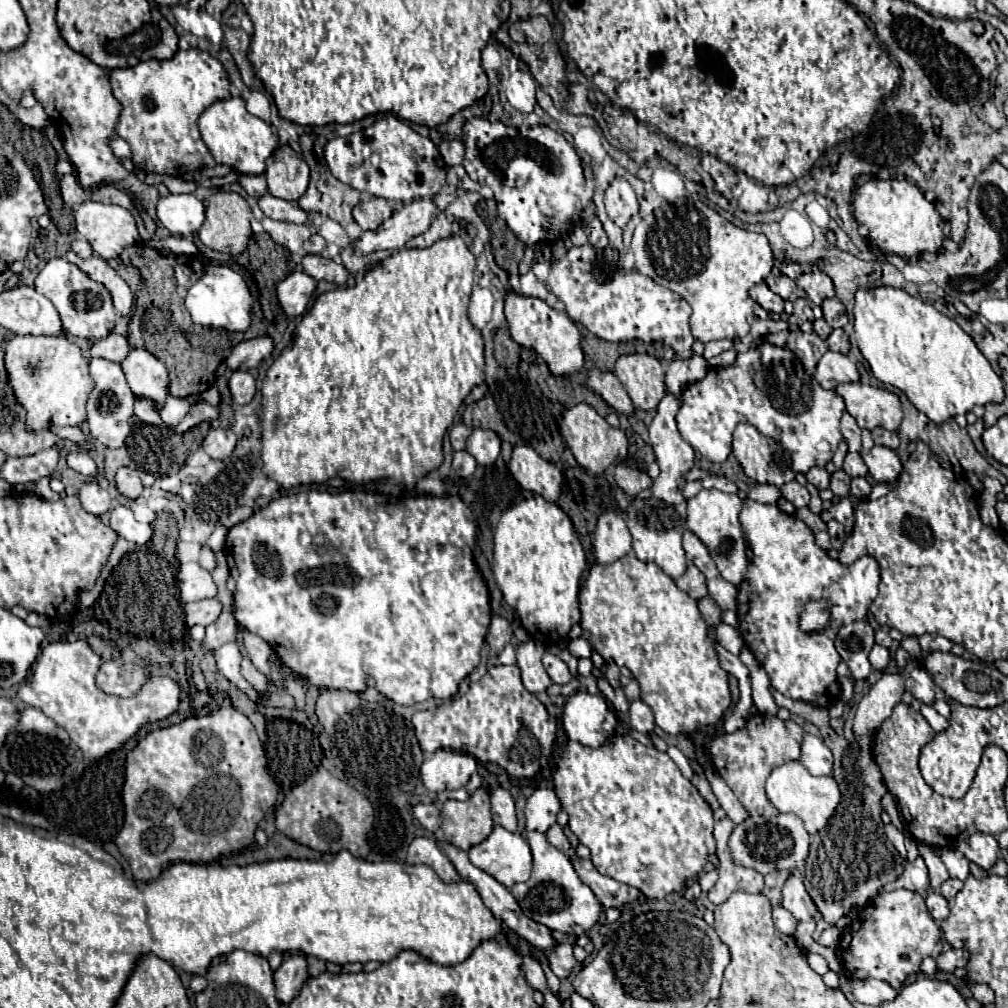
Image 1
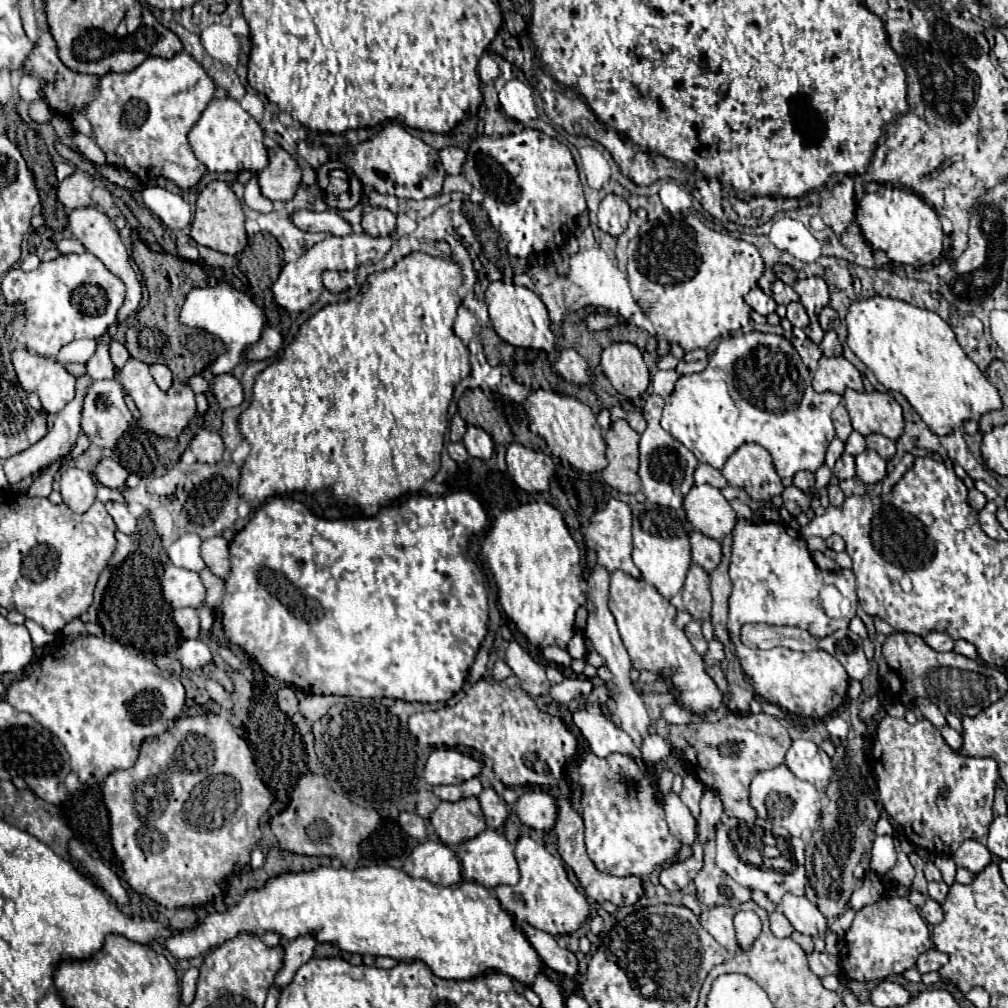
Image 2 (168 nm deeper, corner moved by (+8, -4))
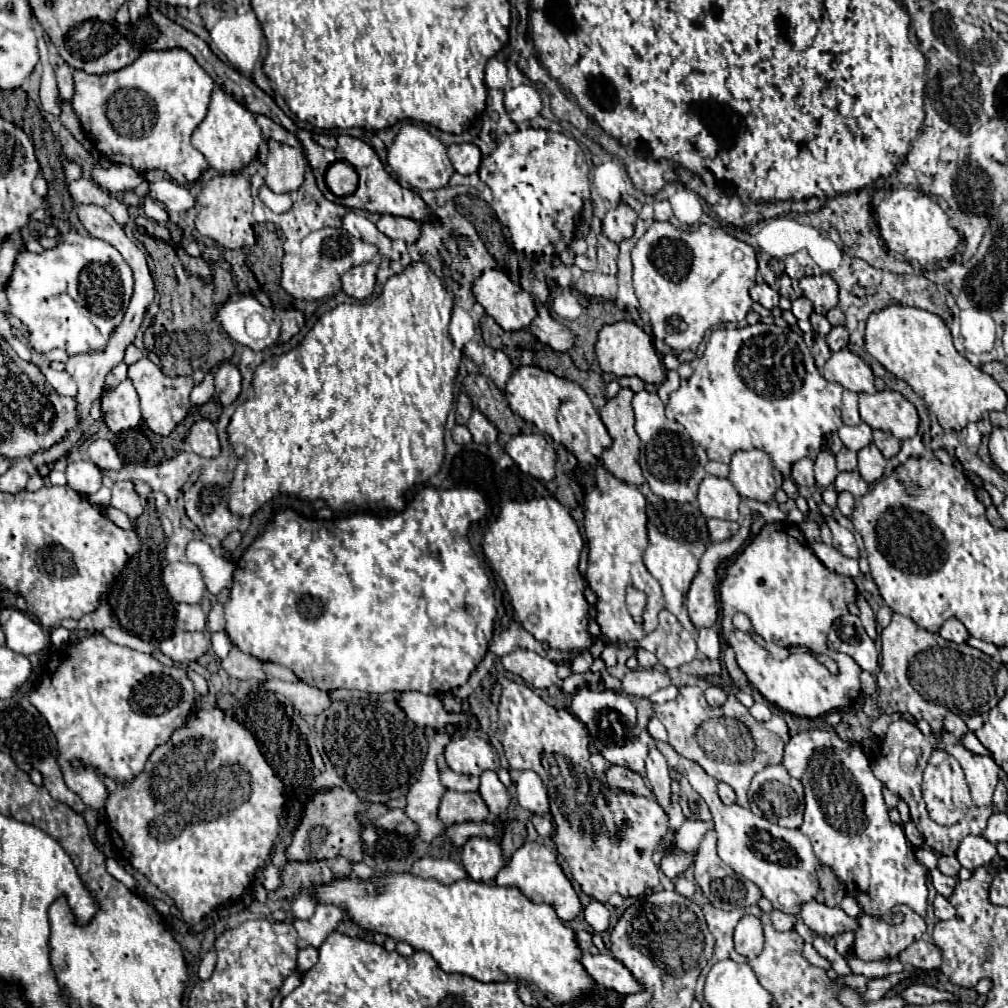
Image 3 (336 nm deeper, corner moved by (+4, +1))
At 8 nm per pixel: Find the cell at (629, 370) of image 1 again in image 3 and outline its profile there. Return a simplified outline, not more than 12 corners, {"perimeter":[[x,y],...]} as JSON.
{"perimeter":[[635,322],[605,324],[595,344],[603,372],[665,380],[663,362]]}

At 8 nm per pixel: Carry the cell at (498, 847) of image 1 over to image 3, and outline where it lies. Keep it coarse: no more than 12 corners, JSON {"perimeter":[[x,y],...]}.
{"perimeter":[[471,838],[461,866],[489,882],[505,866],[499,842]]}

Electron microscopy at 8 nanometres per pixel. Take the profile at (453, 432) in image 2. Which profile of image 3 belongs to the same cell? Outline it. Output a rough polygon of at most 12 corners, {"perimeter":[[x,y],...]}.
{"perimeter":[[467,394],[457,398],[457,424],[471,416],[471,400]]}

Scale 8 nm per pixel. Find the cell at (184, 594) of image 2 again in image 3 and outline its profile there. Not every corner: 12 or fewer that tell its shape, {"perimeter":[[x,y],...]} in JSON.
{"perimeter":[[173,562],[163,582],[175,602],[199,604],[205,594],[195,564]]}

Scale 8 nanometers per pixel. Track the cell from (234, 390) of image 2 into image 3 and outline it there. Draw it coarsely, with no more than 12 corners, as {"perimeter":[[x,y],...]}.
{"perimeter":[[225,362],[213,374],[215,394],[229,406],[241,392],[237,366]]}

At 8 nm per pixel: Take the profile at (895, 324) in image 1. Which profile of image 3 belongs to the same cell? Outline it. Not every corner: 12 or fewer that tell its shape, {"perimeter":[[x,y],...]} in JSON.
{"perimeter":[[893,304],[865,348],[959,432],[1007,408],[947,324]]}

